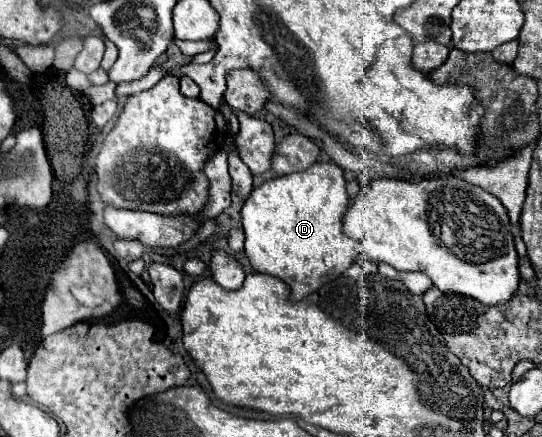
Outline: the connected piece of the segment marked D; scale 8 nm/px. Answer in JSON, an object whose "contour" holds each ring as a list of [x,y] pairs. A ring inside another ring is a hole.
{"contour":[[[316,162],[304,172],[276,176],[254,188],[242,206],[242,226],[246,234],[244,252],[256,272],[276,276],[292,288],[292,300],[302,300],[314,294],[322,284],[342,276],[342,272],[364,252],[358,240],[344,234],[344,214],[352,206],[352,196],[346,190],[344,172],[334,162]]]}

